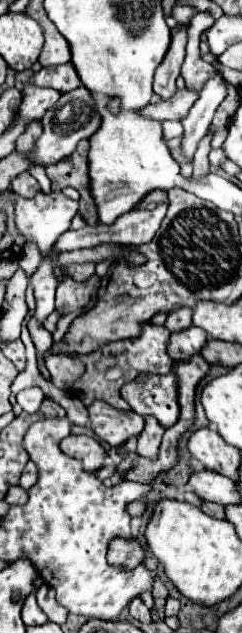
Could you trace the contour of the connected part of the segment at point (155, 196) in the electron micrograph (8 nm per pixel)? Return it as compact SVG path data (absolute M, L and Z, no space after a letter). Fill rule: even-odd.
M156 190L150 192L146 197L137 205L137 208L146 208L148 203L161 203L165 202L167 205L169 205L169 199L167 196L167 193L164 191Z

